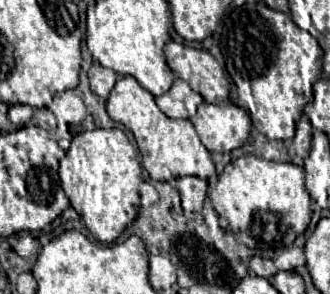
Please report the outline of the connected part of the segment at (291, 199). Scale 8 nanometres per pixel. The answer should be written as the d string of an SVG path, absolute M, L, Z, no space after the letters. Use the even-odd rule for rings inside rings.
M250 154L232 160L224 168L210 200L218 216L228 220L236 238L244 246L260 250L290 248L296 236L308 228L312 216L310 196L304 188L304 170L292 162L270 162Z

